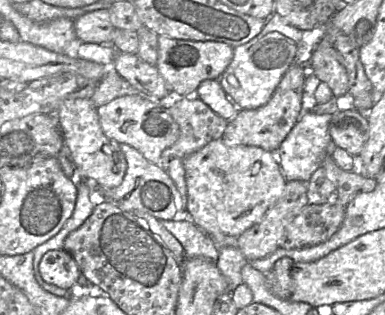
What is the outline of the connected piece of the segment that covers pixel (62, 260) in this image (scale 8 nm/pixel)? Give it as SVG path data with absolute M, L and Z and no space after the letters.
M63 248L47 251L39 261L38 272L44 282L65 290L70 290L81 275L76 262Z

